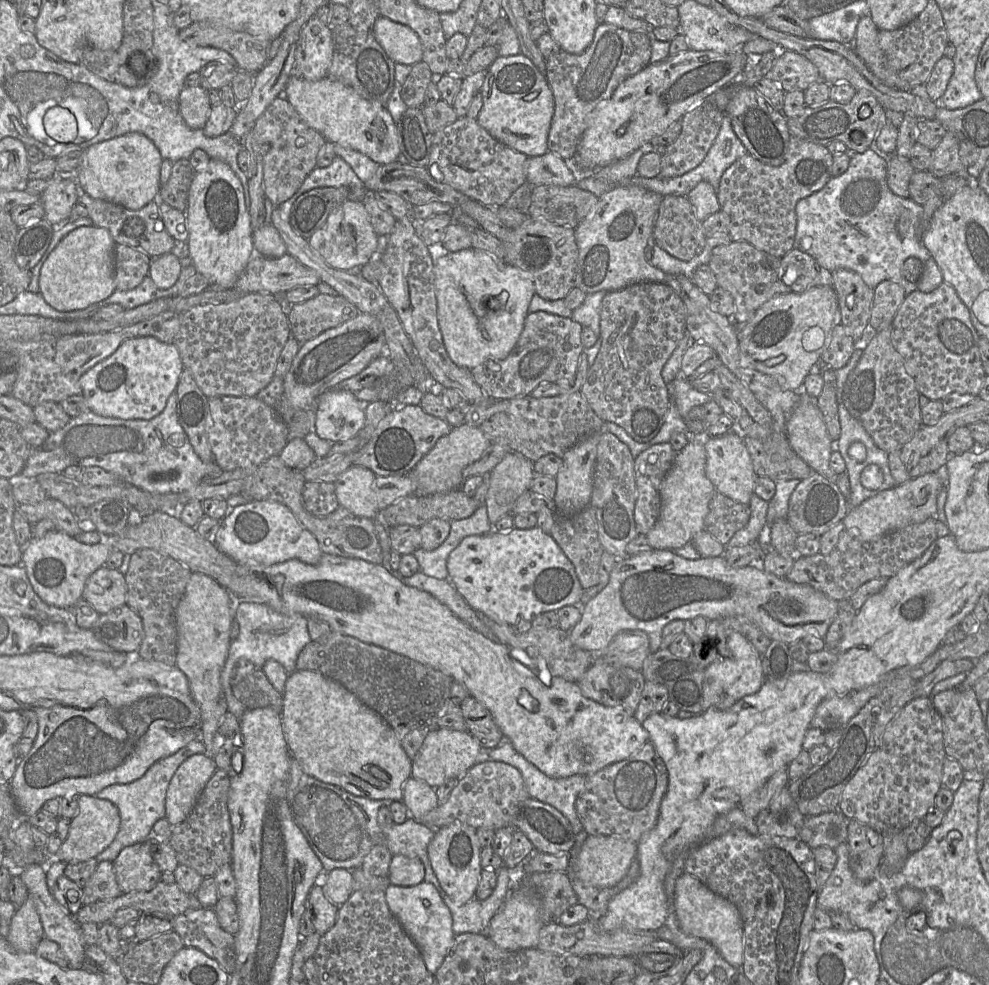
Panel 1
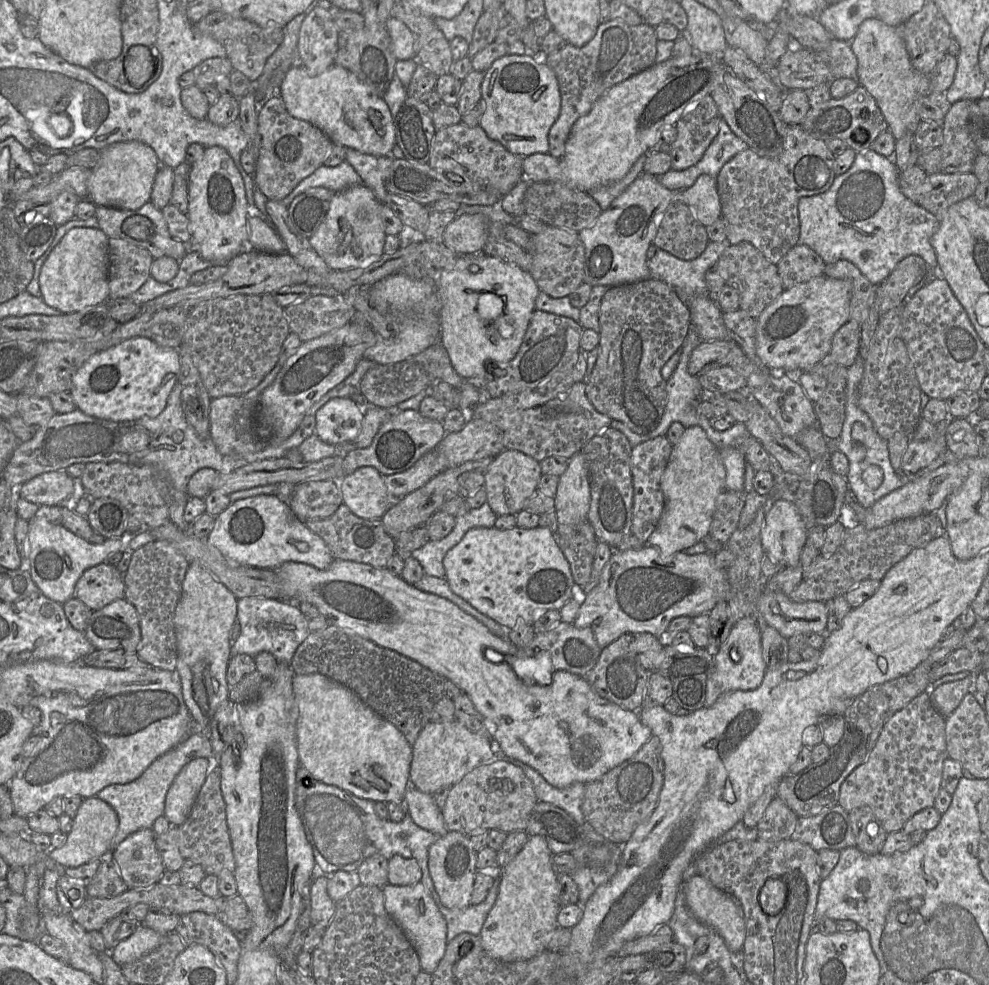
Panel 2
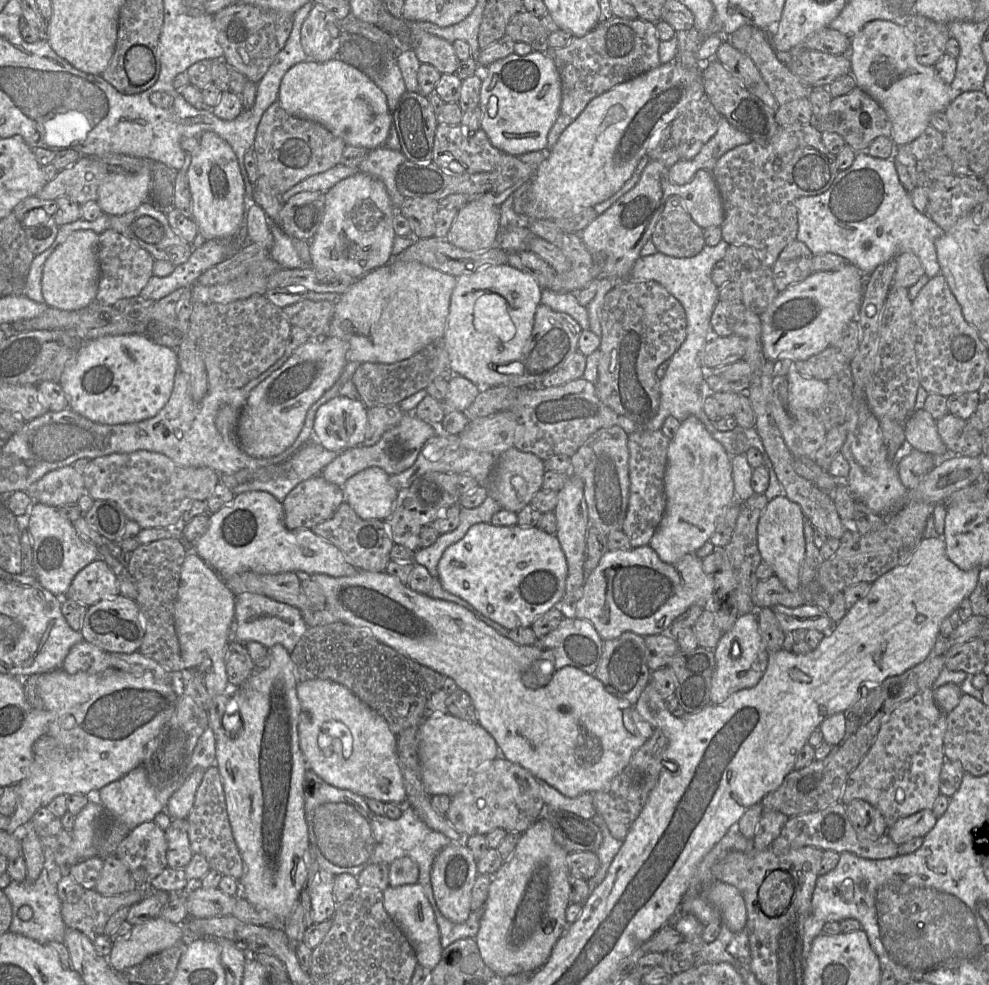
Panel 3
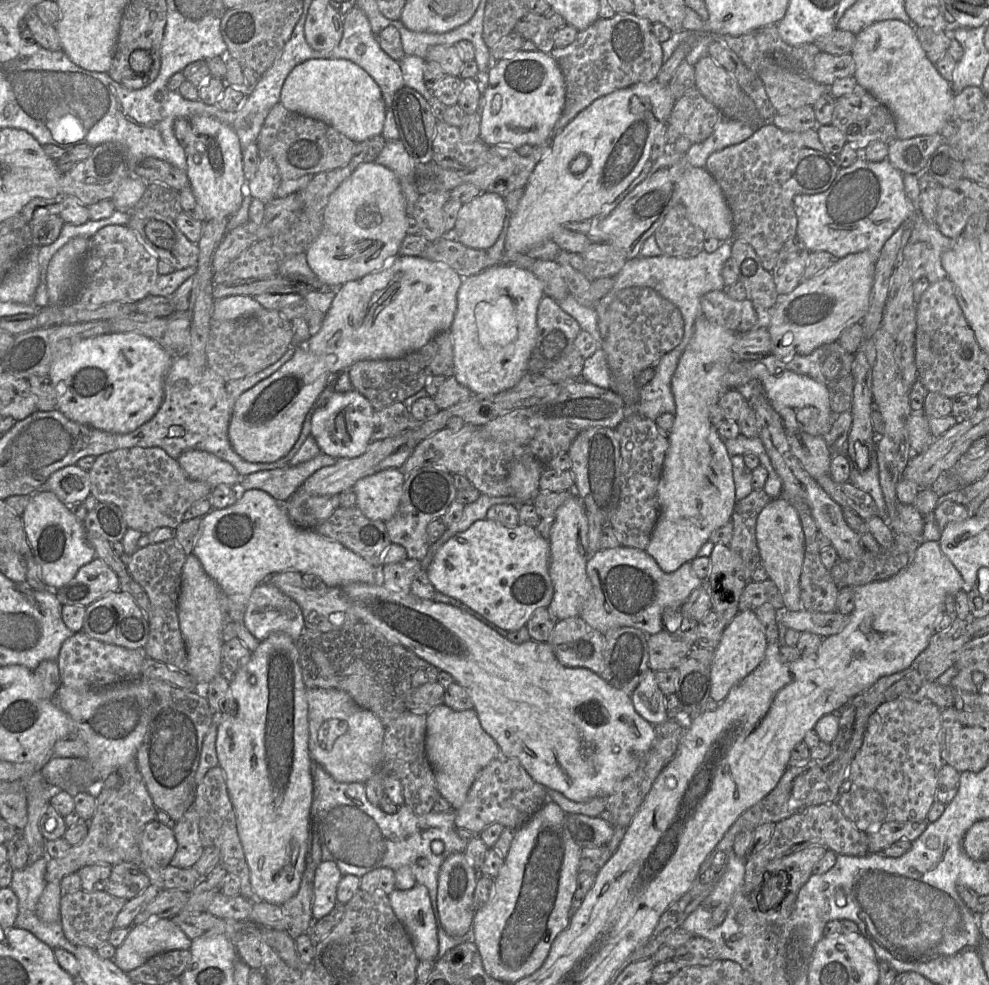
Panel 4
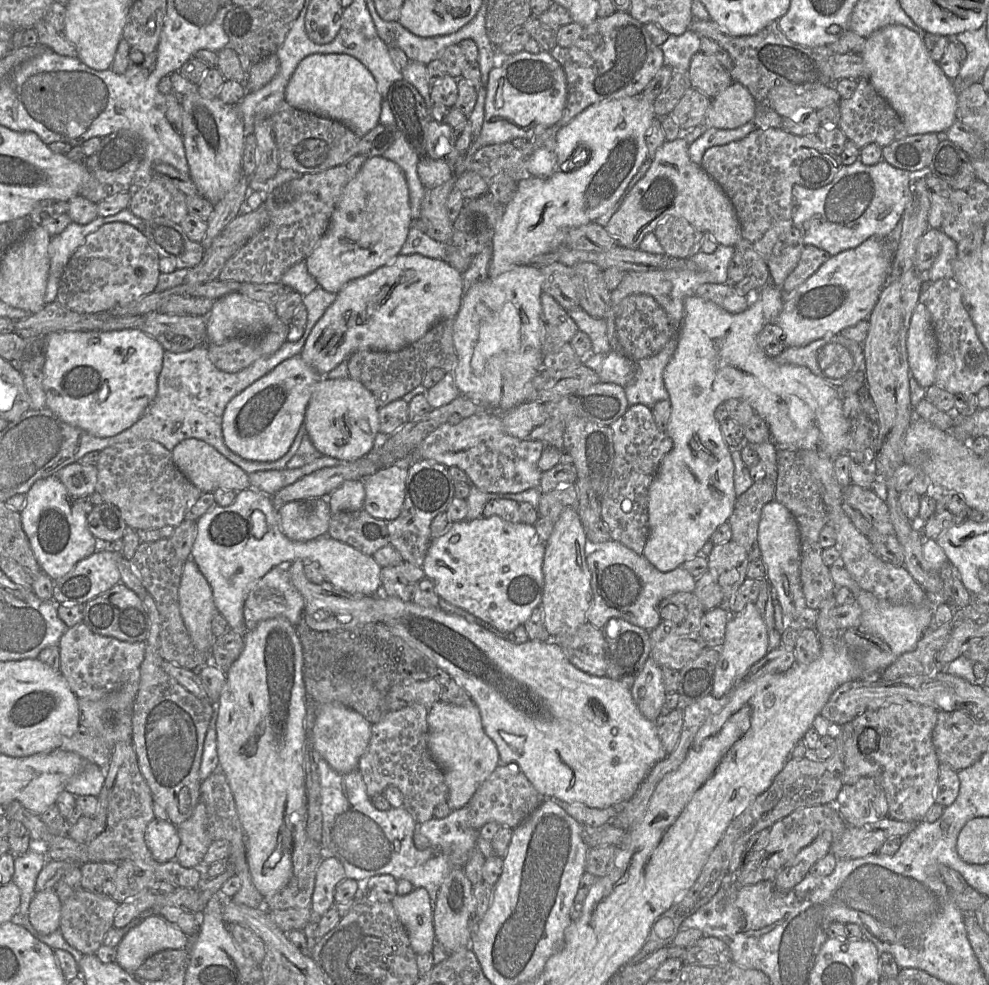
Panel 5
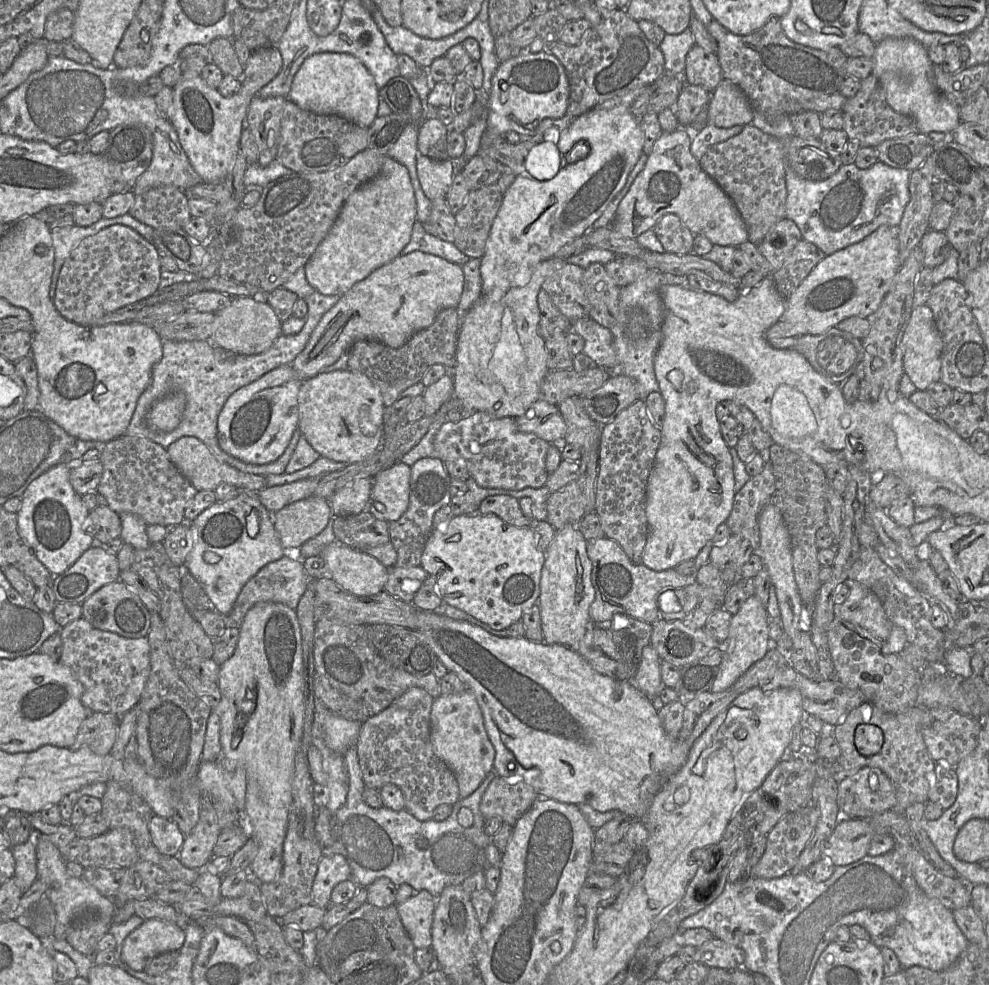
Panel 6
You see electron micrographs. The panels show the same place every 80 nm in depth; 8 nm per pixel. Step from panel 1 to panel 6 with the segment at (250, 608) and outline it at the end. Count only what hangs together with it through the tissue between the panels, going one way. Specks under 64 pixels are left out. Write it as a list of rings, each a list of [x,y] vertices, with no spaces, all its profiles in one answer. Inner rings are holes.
[[[299,550],[287,552],[280,559],[268,563],[243,586],[232,610],[224,616],[226,627],[235,627],[240,630],[247,611],[261,602],[282,603],[296,611],[297,605],[306,590],[308,579],[303,562],[299,558]]]

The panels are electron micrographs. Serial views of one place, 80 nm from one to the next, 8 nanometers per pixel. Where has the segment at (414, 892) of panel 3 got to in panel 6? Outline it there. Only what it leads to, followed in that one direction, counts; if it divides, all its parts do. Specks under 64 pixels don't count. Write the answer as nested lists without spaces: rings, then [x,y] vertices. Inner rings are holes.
[[[427,890],[415,892],[408,900],[397,904],[402,924],[416,949],[431,947],[435,905],[436,897]]]

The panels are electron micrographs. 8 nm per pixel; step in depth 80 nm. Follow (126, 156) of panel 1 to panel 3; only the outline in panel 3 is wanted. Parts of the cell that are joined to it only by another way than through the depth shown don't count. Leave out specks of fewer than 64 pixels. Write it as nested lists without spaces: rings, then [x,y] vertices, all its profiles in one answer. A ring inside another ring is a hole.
[[[151,171],[136,174],[109,173],[98,188],[97,203],[103,213],[124,215],[147,201],[151,192]]]

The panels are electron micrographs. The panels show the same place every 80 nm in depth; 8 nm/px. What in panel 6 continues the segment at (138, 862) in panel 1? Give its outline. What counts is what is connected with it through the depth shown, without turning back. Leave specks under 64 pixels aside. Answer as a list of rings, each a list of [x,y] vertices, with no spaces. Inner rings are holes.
[[[153,815],[148,824],[152,844],[165,856],[177,856],[185,839],[177,824],[171,819]]]

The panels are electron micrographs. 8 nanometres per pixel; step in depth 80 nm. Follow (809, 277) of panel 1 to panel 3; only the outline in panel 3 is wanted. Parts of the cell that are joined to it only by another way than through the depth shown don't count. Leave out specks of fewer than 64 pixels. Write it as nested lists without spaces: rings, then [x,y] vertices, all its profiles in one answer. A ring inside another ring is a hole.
[[[795,239],[789,243],[772,267],[776,289],[782,292],[810,276],[813,273],[813,257],[813,253],[803,242]]]

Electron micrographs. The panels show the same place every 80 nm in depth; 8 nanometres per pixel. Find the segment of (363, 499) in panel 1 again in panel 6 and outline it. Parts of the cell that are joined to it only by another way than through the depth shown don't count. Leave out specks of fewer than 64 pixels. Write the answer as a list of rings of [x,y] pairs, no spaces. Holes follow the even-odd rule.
[[[397,462],[372,479],[367,511],[376,519],[397,521],[408,509],[411,467]]]

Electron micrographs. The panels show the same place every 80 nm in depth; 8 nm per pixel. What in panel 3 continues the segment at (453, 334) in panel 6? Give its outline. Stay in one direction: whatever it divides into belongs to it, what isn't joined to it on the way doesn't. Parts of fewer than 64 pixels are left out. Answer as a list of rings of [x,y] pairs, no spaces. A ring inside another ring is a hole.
[[[439,338],[412,357],[392,363],[361,363],[352,376],[352,382],[360,394],[361,401],[367,408],[399,404],[404,399],[417,393],[435,379],[449,380],[453,376],[446,343]]]

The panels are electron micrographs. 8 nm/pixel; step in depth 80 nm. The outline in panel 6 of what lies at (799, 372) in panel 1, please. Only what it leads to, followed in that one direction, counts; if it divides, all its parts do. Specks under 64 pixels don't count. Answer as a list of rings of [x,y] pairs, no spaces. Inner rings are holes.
[[[881,225],[863,240],[826,256],[786,300],[781,320],[794,325],[799,335],[819,335],[849,317],[867,318],[879,308],[900,269],[899,225]]]

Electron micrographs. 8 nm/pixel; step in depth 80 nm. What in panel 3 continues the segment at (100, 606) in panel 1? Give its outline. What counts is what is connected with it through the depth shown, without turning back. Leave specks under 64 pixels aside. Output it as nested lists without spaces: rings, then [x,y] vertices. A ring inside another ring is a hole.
[[[97,559],[76,574],[64,598],[89,607],[119,594],[115,574],[104,560]]]

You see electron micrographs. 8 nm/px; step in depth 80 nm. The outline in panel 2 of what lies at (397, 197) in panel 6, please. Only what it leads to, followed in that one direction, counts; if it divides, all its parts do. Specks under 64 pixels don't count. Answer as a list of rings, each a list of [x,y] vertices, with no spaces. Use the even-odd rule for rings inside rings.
[[[359,184],[335,192],[325,219],[309,238],[309,243],[330,269],[348,270],[378,261],[384,253],[386,236],[381,202],[369,187]]]

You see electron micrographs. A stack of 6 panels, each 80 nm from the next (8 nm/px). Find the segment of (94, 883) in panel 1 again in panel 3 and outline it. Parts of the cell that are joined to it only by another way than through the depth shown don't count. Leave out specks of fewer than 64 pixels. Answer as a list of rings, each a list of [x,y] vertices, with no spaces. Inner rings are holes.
[[[115,855],[103,860],[103,868],[94,890],[102,895],[117,895],[140,887],[126,865]]]

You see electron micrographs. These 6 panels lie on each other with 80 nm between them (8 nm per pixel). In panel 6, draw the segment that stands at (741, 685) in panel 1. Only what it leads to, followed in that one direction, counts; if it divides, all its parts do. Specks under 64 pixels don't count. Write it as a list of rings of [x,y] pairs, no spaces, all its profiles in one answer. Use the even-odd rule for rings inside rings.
[[[756,597],[748,598],[736,615],[732,617],[729,635],[721,645],[723,660],[710,691],[723,692],[731,687],[754,663],[761,660],[770,649],[770,618],[766,606]]]

